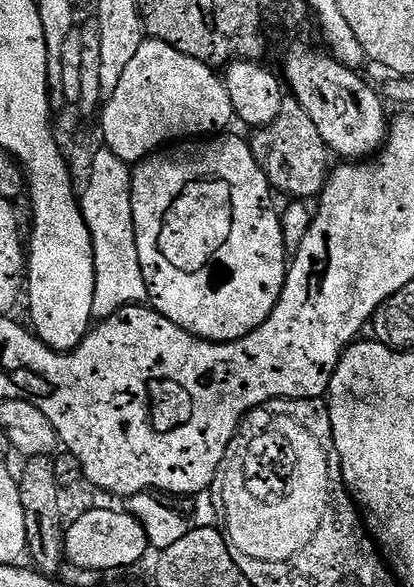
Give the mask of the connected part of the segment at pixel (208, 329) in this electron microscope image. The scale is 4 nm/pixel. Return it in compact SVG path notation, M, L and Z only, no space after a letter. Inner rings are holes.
M233 132L220 133L202 142L185 140L172 148L165 148L145 157L132 167L131 173L131 212L135 224L135 240L139 248L139 264L149 293L148 305L167 316L171 324L179 324L179 328L191 332L197 338L205 339L206 342L234 342L255 332L255 328L262 326L267 316L271 316L275 304L281 298L287 273L287 255L283 244L281 216L278 207L273 207L274 191L267 176L259 168L248 141L244 137L236 138Z

